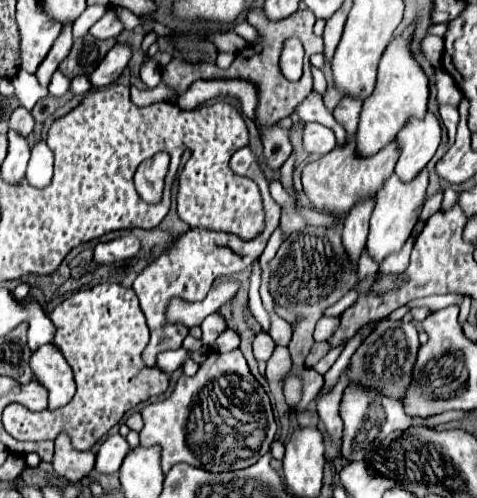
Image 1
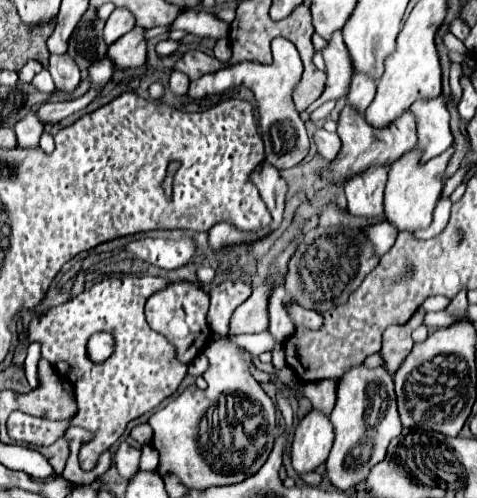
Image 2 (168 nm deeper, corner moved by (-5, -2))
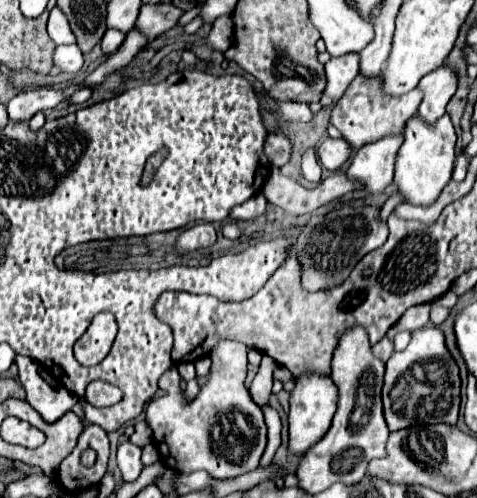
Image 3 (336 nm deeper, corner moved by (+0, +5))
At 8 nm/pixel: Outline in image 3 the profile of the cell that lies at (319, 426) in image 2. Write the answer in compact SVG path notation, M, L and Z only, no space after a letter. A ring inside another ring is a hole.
M306 372L296 378L296 388L290 394L290 450L294 454L304 454L312 444L316 444L330 428L332 416L338 404L338 388L330 376L318 376L318 372Z

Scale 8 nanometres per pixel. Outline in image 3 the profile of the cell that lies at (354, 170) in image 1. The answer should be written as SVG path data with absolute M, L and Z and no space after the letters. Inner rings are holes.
M358 74L356 80L346 90L346 94L336 102L330 124L334 124L342 132L344 140L356 150L362 148L364 144L380 140L382 136L400 134L406 126L406 120L416 114L418 100L422 100L422 92L418 92L416 88L402 96L390 96L382 90L380 74L374 76L374 80L366 80L362 74Z

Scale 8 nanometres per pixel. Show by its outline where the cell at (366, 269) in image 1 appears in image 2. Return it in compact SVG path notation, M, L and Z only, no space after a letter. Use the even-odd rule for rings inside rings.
M381 221L377 225L361 227L361 231L363 231L363 235L367 235L369 243L373 243L373 251L377 253L377 257L387 253L393 247L395 237L397 237L397 229L387 225L387 221Z

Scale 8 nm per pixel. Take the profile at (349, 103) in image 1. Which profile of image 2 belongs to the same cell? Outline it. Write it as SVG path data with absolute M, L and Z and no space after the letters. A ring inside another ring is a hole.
M353 75L349 93L347 93L347 105L351 105L355 111L365 113L365 109L375 99L375 81L367 75Z

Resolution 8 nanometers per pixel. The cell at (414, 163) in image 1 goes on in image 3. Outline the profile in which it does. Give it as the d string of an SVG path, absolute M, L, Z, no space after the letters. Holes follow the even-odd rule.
M440 66L422 78L418 88L424 92L418 116L422 116L426 122L436 122L446 112L446 104L458 88L458 76L452 68Z

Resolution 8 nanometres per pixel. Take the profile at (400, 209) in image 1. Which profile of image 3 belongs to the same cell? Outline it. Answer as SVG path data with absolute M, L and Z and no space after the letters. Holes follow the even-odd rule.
M444 114L442 120L438 120L438 124L422 124L418 116L412 116L406 122L404 144L396 158L394 184L398 186L398 192L408 198L410 204L432 204L442 192L442 188L450 182L456 158L454 144L456 132L448 114Z

